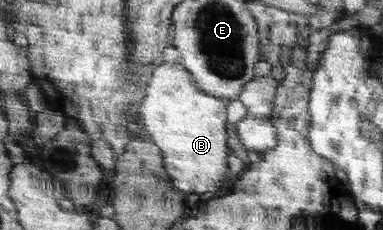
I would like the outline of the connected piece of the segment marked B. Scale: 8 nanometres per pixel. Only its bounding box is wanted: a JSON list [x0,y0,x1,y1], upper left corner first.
[137,62,232,194]

